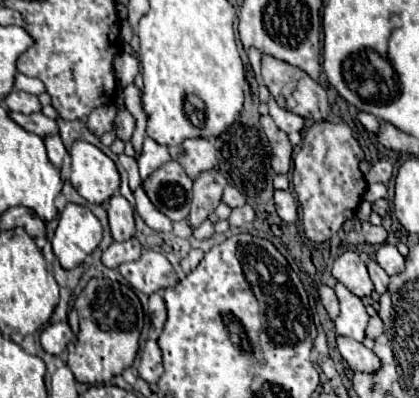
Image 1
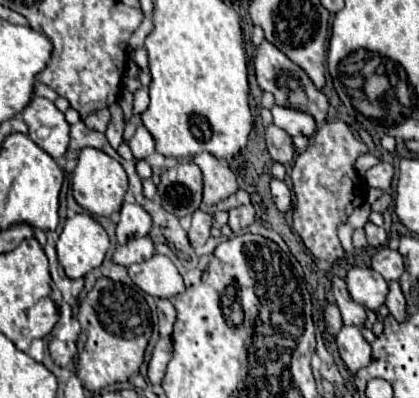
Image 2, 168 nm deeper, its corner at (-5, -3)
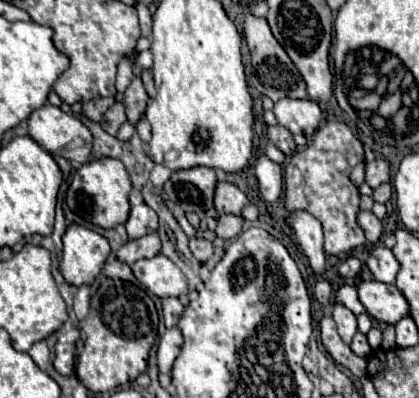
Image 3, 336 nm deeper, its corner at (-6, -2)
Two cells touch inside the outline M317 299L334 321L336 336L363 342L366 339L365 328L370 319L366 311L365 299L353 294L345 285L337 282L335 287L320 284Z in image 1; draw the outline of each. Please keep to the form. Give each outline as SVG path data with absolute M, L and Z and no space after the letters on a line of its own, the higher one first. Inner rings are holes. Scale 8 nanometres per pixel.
M339 282L334 289L340 303L340 312L333 320L336 336L363 342L366 339L365 328L370 319L366 311L365 299L359 298Z
M320 284L317 288L317 299L320 299L321 304L325 307L325 311L327 311L329 317L331 317L332 320L335 320L338 312L340 312L340 303L334 287Z

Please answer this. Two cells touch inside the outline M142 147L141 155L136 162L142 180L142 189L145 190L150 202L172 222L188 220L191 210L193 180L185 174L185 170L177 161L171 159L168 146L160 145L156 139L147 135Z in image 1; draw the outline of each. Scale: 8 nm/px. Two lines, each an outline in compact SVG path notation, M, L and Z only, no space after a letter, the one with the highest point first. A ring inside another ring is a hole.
M149 135L145 137L142 147L141 155L136 162L141 180L145 180L155 169L172 159L168 146L160 145L156 139L149 137Z
M175 160L168 161L142 180L150 202L172 222L188 220L192 202L191 180Z

